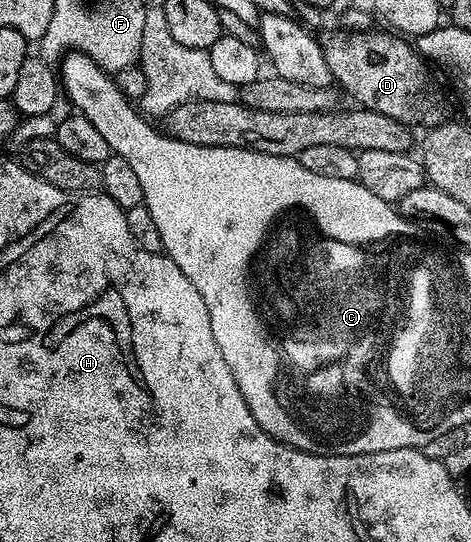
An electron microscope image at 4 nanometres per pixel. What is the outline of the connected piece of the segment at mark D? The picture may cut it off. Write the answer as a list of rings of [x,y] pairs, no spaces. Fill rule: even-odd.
[[[340,31],[324,37],[321,49],[327,58],[327,66],[331,66],[336,87],[342,93],[345,91],[347,95],[354,96],[360,107],[387,114],[387,118],[395,118],[414,129],[428,130],[447,120],[445,92],[437,85],[429,69],[432,67],[408,39],[398,38],[388,31]]]

